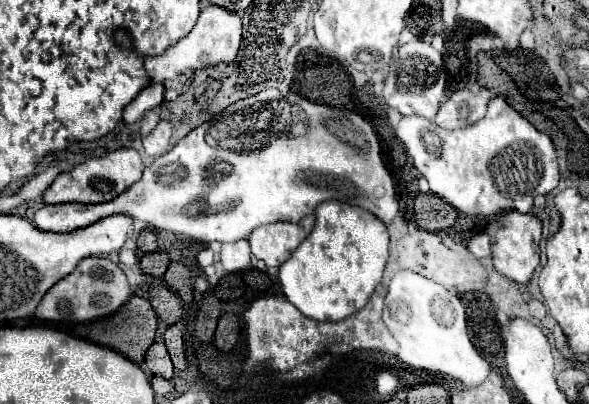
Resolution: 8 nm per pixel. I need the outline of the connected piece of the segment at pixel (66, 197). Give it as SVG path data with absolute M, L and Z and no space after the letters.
M134 148L112 150L100 158L90 158L76 166L72 172L60 174L50 188L44 192L44 204L64 204L64 202L82 202L82 204L100 204L120 196L126 188L130 188L138 178L142 178L144 164L140 154Z

